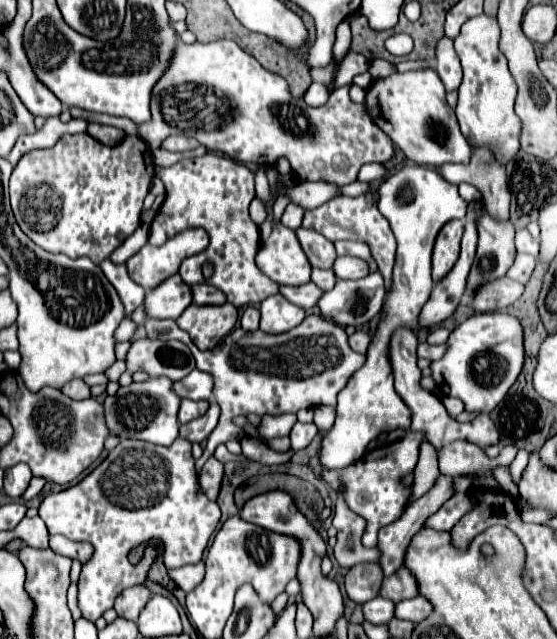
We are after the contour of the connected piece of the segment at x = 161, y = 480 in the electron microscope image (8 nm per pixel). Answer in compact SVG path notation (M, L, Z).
M177 437L173 445L161 447L137 439L121 439L121 443L107 455L107 459L93 469L77 485L59 493L47 495L39 505L39 517L45 521L49 533L61 533L71 541L87 541L93 545L93 555L83 563L79 577L79 607L85 619L95 621L107 609L113 607L117 595L137 583L145 583L147 569L135 569L129 563L127 553L135 547L135 537L151 537L161 543L163 553L167 551L167 569L177 569L189 563L199 563L209 537L217 529L221 511L219 505L209 501L197 481L195 459L191 453L191 441Z

